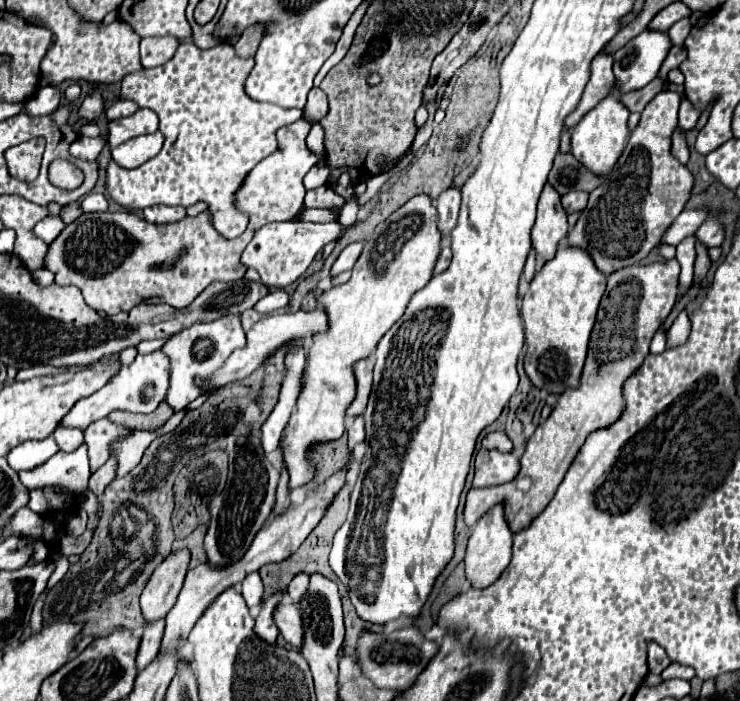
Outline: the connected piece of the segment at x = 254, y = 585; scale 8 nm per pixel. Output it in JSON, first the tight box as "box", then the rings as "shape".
{"box":[241,572,263,606],"shape":[[[251,572],[251,574],[245,576],[245,580],[241,582],[241,594],[243,594],[247,606],[255,606],[255,604],[261,602],[263,582],[261,582],[259,572]]]}

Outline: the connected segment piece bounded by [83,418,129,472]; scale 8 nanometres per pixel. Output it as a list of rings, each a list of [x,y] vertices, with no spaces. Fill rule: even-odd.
[[[99,420],[93,422],[83,434],[85,434],[85,444],[89,446],[89,462],[91,470],[95,472],[99,466],[103,466],[109,458],[109,444],[111,440],[127,434],[127,428],[121,428],[117,424],[111,424],[109,420]],[[107,422],[107,424],[105,424]]]

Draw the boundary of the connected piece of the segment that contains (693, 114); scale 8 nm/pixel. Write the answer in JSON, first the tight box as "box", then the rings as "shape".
{"box":[679,100,699,130],"shape":[[[683,100],[681,102],[681,110],[679,110],[679,126],[683,130],[691,130],[695,126],[697,118],[699,118],[699,112],[691,106],[689,100]]]}

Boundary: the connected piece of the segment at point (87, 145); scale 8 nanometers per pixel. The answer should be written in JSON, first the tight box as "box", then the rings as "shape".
{"box":[69,138,103,162],"shape":[[[77,138],[77,140],[71,144],[69,152],[71,152],[71,156],[75,156],[75,158],[93,162],[93,160],[97,160],[101,148],[103,148],[103,140],[97,140],[97,138]]]}

